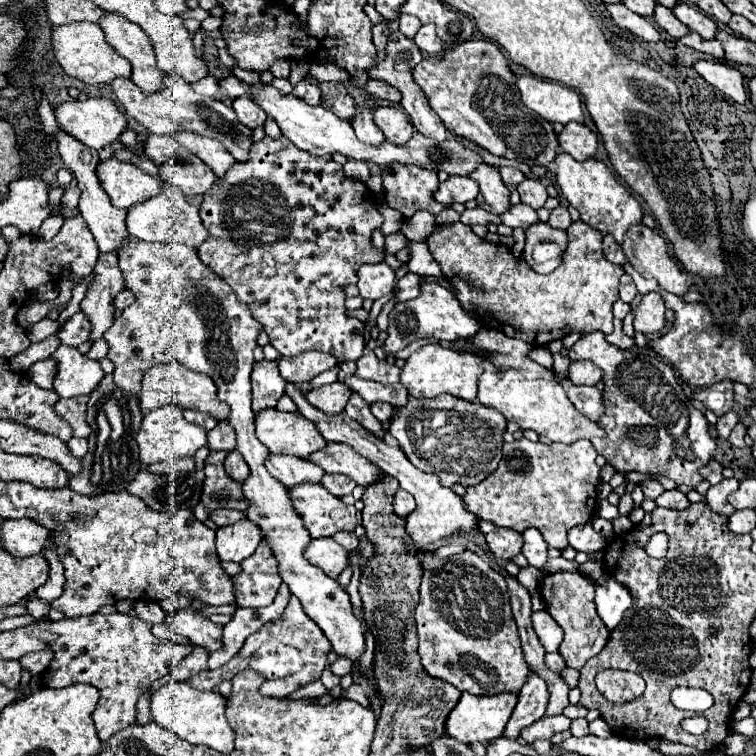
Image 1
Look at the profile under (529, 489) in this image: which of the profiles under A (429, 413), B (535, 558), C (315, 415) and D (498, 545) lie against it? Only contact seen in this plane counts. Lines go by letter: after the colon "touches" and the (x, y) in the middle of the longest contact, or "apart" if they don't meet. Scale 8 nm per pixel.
A: touches (492, 472)
B: touches (540, 533)
C: touches (468, 510)
D: touches (500, 526)

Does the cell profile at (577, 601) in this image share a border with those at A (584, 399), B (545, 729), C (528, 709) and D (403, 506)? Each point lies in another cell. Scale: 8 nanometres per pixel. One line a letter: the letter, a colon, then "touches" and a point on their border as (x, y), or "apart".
A: apart
B: apart
C: apart
D: apart

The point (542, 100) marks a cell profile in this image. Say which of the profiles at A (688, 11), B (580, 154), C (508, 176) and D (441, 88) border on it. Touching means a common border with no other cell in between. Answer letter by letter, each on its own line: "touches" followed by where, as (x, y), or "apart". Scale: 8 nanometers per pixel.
A: apart
B: touches (573, 121)
C: apart
D: touches (529, 107)

